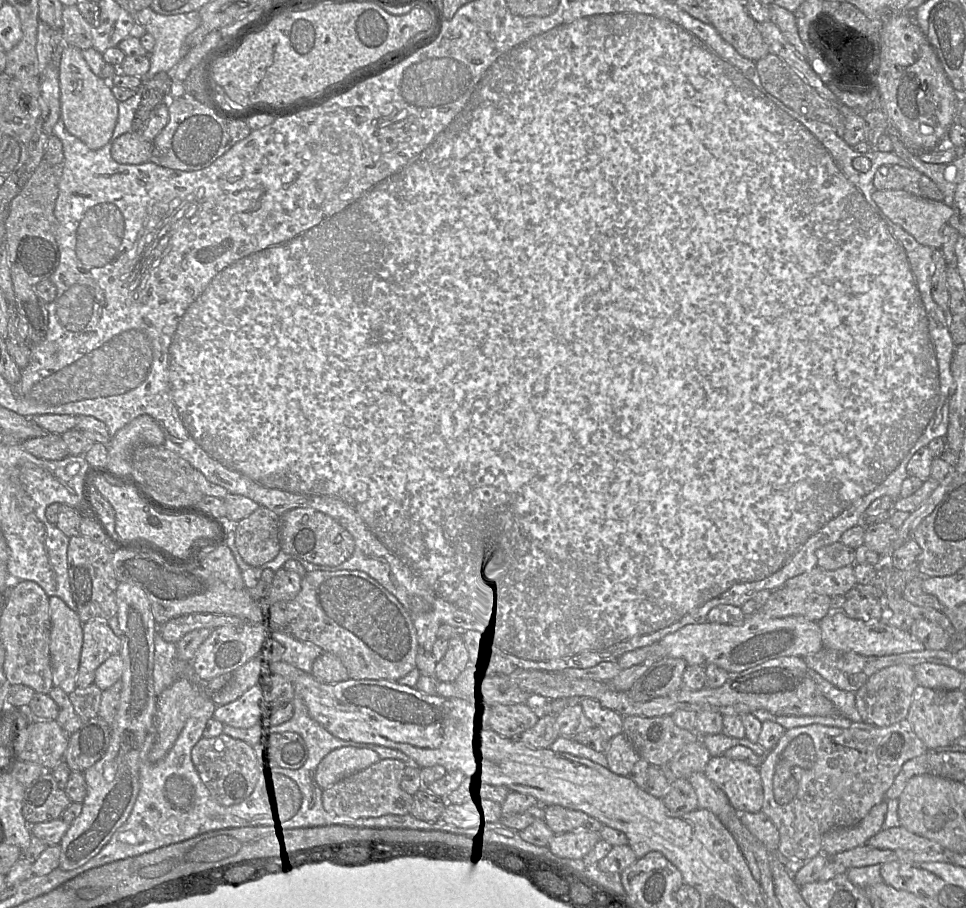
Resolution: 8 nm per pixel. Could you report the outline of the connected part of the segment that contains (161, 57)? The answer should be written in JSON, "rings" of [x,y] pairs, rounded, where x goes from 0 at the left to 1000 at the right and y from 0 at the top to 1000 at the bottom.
{"rings":[[[156,8],[140,14],[140,21],[160,43],[155,63],[155,76],[148,89],[156,87],[164,79],[177,80],[186,66],[196,57],[193,41],[208,25],[206,12],[181,17],[168,17]]]}

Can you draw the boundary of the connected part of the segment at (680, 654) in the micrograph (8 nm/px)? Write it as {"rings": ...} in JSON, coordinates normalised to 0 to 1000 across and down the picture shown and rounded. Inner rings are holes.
{"rings":[[[787,671],[780,677],[773,678],[769,686],[764,688],[736,685],[710,688],[676,710],[646,719],[639,726],[639,729],[646,738],[665,730],[673,719],[680,719],[685,724],[708,726],[712,732],[731,736],[734,731],[740,731],[754,741],[763,741],[806,724],[831,725],[849,717],[852,713],[847,685],[829,678],[797,681],[792,678]]]}

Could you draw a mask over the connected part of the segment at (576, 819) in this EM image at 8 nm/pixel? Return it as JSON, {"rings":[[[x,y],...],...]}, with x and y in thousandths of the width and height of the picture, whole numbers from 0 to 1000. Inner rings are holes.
{"rings":[[[579,887],[563,888],[564,905],[573,919],[595,914],[621,916],[625,910],[621,904],[605,894],[588,891]]]}

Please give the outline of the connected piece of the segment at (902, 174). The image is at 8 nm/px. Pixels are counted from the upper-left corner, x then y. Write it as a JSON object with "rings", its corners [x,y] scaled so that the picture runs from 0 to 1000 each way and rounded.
{"rings":[[[914,182],[905,193],[906,209],[935,209],[950,217],[976,222],[971,205],[950,187],[932,182]]]}

